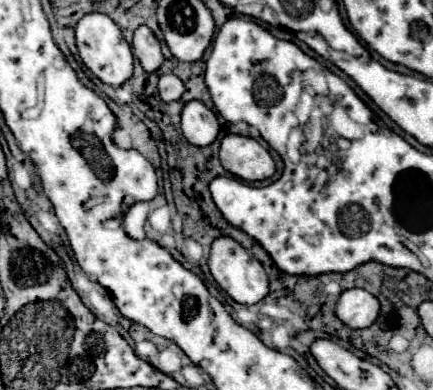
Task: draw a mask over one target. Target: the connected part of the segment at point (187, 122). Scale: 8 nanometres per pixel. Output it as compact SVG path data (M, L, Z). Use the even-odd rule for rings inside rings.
M189 101L181 111L181 131L191 145L207 147L219 133L217 117L201 101Z

